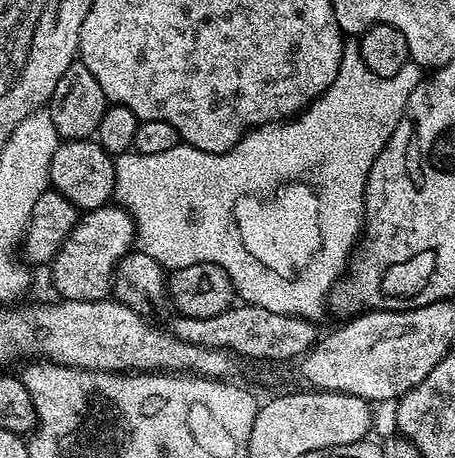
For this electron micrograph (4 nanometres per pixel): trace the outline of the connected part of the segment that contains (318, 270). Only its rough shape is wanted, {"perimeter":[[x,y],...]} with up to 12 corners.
{"perimeter":[[345,39],[300,115],[114,158],[136,246],[320,320],[423,78]]}

